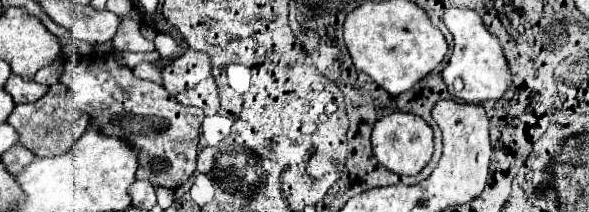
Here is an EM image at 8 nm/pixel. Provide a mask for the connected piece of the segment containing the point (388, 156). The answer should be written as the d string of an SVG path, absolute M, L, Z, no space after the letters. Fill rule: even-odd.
M394 112L394 114L380 118L374 124L372 146L374 146L374 154L376 154L378 162L384 168L388 168L400 176L414 176L432 158L434 134L432 134L432 128L426 124L426 120L422 120L420 116L408 114L408 112Z

